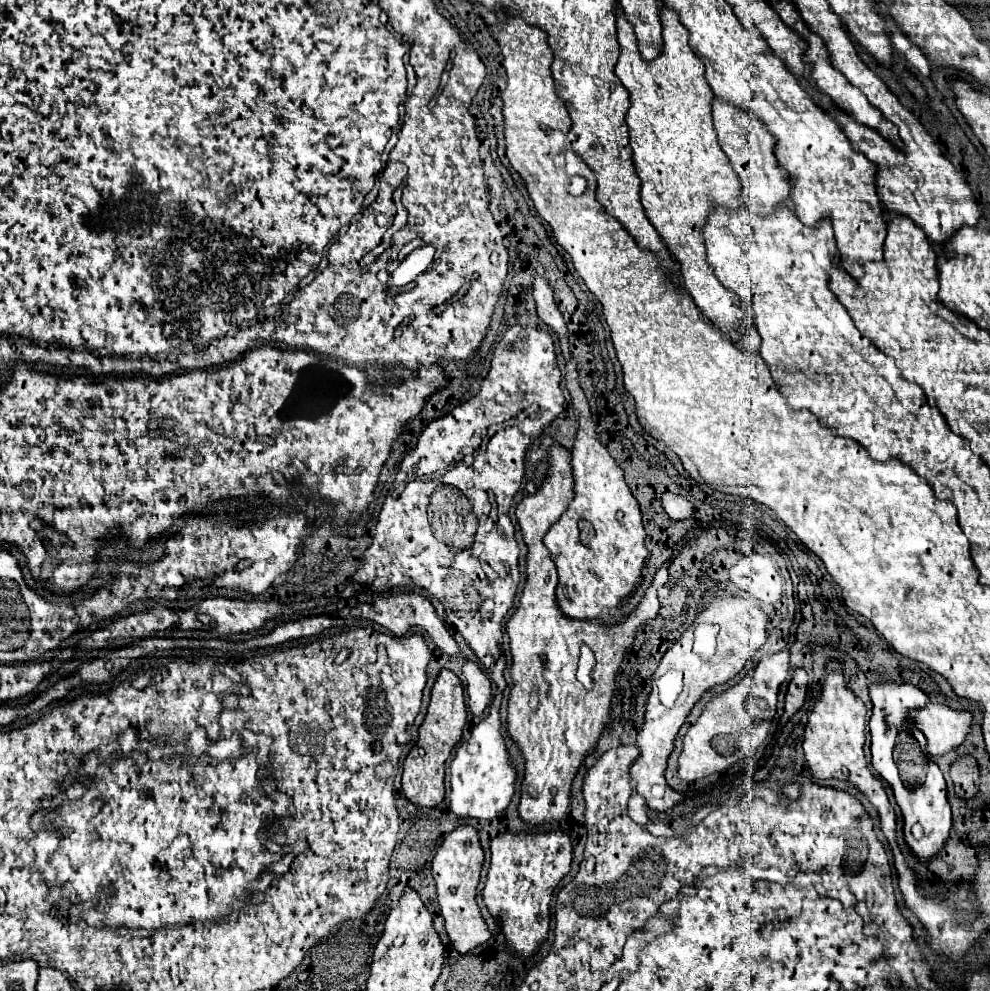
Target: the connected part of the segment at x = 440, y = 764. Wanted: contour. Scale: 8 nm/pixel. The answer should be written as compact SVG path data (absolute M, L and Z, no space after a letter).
M442 670L432 688L428 714L418 732L420 734L418 748L424 750L424 756L420 756L418 748L415 746L404 760L402 794L412 804L422 806L422 808L436 808L442 804L442 800L444 800L444 764L446 764L452 748L460 742L464 726L466 726L466 704L464 704L462 682L454 672Z

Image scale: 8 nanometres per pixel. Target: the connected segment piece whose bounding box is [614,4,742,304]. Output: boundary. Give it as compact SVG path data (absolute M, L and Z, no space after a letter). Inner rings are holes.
M660 4L664 46L658 58L650 62L642 58L636 34L618 6L616 16L620 58L614 72L630 92L626 124L630 130L634 166L642 180L642 206L656 232L666 240L668 250L678 258L682 278L694 280L688 294L698 304L698 292L702 292L702 288L714 288L716 280L706 262L702 228L714 206L724 206L732 212L742 204L742 182L716 140L712 124L714 92L704 78L702 60L698 60L688 46L688 32L678 20L678 14L666 8L666 4Z

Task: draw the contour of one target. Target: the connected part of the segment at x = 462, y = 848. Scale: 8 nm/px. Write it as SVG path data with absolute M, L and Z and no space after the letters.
M458 826L456 830L452 830L444 838L432 862L432 876L436 880L440 914L444 916L444 924L446 924L450 942L460 954L474 950L476 946L484 944L490 938L486 922L476 904L476 886L480 880L482 864L484 864L484 852L480 848L478 832L472 826Z

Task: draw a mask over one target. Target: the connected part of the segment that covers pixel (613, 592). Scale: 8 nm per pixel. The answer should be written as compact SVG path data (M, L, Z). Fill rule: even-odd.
M540 274L534 280L534 300L538 316L544 324L550 326L559 338L562 355L566 362L566 388L572 396L574 408L580 412L580 426L576 434L576 444L572 450L572 476L574 476L574 500L568 504L566 512L544 536L544 544L550 550L550 556L558 568L558 588L556 602L564 616L574 620L592 620L598 618L606 608L616 608L622 600L636 588L642 578L642 568L648 560L648 550L644 548L646 532L642 526L642 516L638 500L628 490L622 468L608 454L604 444L596 434L596 426L590 414L588 400L578 384L578 372L571 359L569 350L569 333L562 312L558 310L552 288L546 278ZM586 520L594 526L594 544L584 546L580 542L578 522Z

